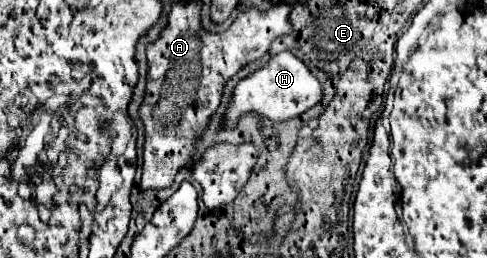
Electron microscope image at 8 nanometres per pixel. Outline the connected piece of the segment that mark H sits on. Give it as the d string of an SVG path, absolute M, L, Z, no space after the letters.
M279 52L261 70L257 70L255 74L237 82L233 100L225 114L225 126L227 128L235 126L239 116L245 112L251 112L251 110L259 112L271 120L283 122L283 120L303 114L305 110L315 106L319 100L321 100L321 84L317 82L317 78L291 52Z

